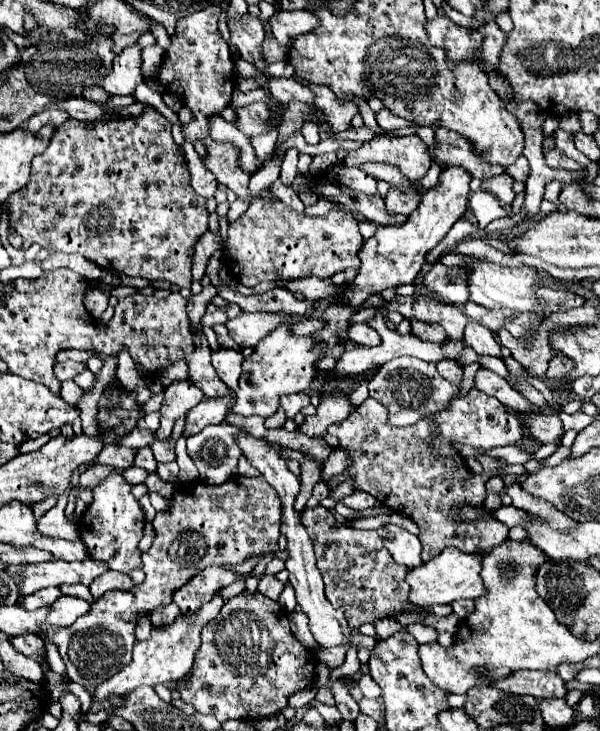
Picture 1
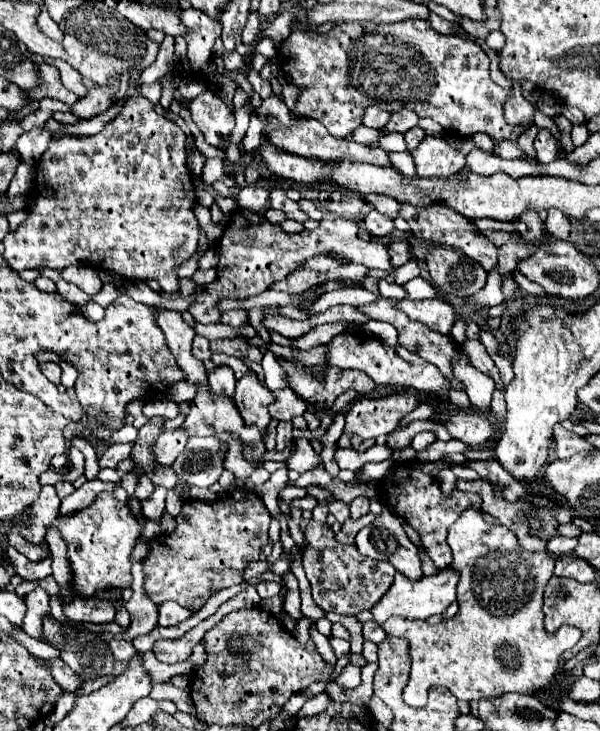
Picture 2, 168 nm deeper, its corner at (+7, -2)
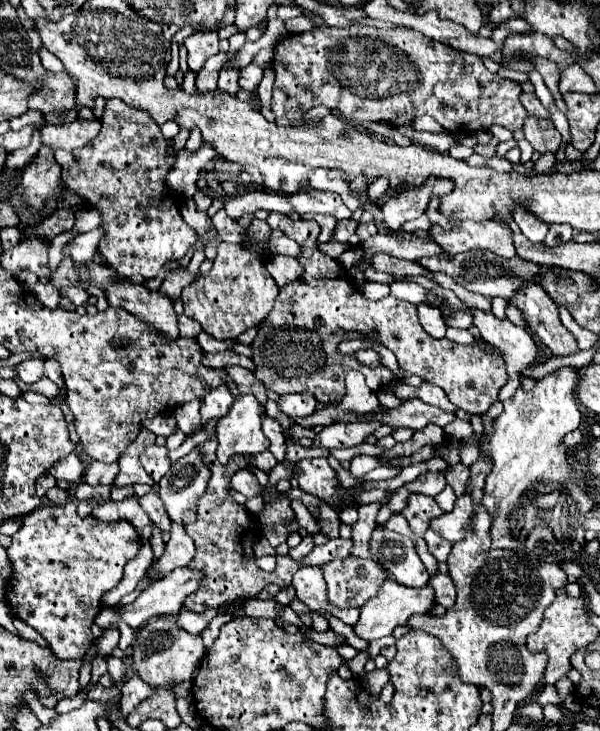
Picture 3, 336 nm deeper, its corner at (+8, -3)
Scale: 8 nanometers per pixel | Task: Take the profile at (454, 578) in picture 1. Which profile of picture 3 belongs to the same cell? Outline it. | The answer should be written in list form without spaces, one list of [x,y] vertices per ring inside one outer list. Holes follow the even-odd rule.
[[[388,579],[386,585],[380,587],[380,593],[374,599],[370,599],[368,605],[364,605],[360,609],[360,621],[354,625],[354,631],[356,631],[358,637],[362,637],[366,641],[386,637],[386,635],[392,635],[392,631],[398,625],[404,625],[410,615],[430,613],[430,609],[434,605],[436,605],[436,597],[434,597],[434,589],[430,585],[416,589],[416,587],[398,585],[394,579]]]

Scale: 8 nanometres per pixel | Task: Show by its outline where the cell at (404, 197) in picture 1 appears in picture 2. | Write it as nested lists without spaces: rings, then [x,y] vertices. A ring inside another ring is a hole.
[[[373,210],[367,218],[365,218],[365,226],[367,226],[367,232],[371,236],[387,236],[393,232],[393,220],[389,220],[387,216],[379,214],[377,210]]]

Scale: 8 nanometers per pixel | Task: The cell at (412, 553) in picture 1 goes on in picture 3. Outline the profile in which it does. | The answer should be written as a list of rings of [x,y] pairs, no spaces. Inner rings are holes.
[[[384,525],[374,527],[370,539],[370,553],[384,569],[388,569],[392,579],[402,585],[424,587],[430,579],[412,539],[390,531]]]

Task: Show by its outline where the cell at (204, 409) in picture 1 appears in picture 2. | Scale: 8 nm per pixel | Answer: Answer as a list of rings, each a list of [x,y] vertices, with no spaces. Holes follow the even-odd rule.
[[[175,430],[175,432],[163,432],[157,438],[157,444],[153,444],[153,456],[157,460],[157,464],[165,466],[165,464],[173,464],[173,460],[181,454],[181,450],[185,448],[187,442],[187,434],[185,430]]]

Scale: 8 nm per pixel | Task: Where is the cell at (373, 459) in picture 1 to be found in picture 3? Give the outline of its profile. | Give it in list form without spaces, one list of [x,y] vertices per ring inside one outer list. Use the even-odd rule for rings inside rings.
[[[412,493],[408,499],[408,507],[401,511],[402,515],[408,519],[410,529],[416,535],[424,535],[426,529],[430,527],[430,521],[440,517],[444,511],[436,505],[434,497],[420,493]]]

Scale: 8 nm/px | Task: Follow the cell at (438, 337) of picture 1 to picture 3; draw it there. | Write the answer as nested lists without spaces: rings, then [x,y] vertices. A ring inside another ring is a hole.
[[[272,211],[266,221],[272,229],[282,229],[290,239],[294,239],[302,247],[302,255],[298,257],[298,261],[304,265],[304,271],[306,271],[302,275],[302,285],[292,285],[290,289],[280,291],[280,295],[276,297],[274,309],[268,313],[266,321],[260,323],[258,337],[252,343],[252,351],[254,351],[252,361],[256,363],[254,373],[268,389],[272,389],[278,395],[284,395],[284,393],[312,393],[318,399],[318,403],[336,403],[344,397],[344,375],[350,369],[358,369],[366,377],[366,385],[372,391],[390,387],[390,381],[394,379],[394,373],[390,369],[372,371],[372,369],[360,365],[358,361],[354,361],[350,355],[340,355],[336,351],[336,345],[342,341],[344,331],[370,333],[372,329],[376,329],[378,331],[378,343],[392,349],[392,353],[396,355],[402,369],[406,369],[408,373],[420,375],[422,379],[426,379],[432,385],[442,387],[444,393],[448,395],[448,399],[458,409],[464,409],[466,413],[476,413],[476,415],[486,413],[490,409],[490,405],[498,397],[500,387],[508,381],[506,361],[504,361],[504,355],[498,347],[486,343],[482,337],[476,337],[474,345],[468,345],[468,347],[452,343],[446,337],[444,339],[428,337],[428,333],[424,333],[424,329],[420,329],[420,321],[416,317],[416,305],[412,305],[408,301],[400,301],[392,295],[388,295],[380,301],[366,301],[362,297],[358,287],[354,287],[350,283],[348,273],[342,269],[342,265],[338,265],[332,257],[318,251],[316,237],[320,233],[320,225],[316,221],[302,221],[302,219],[294,221],[294,219],[290,219],[282,213],[276,213],[276,211]]]

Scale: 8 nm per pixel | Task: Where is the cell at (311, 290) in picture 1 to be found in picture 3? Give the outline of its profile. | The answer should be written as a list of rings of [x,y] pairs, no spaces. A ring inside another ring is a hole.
[[[396,281],[390,285],[390,291],[394,297],[398,299],[409,301],[418,305],[418,303],[428,303],[428,297],[426,297],[426,291],[420,287],[420,285],[414,285],[414,283],[402,283],[402,281]]]

